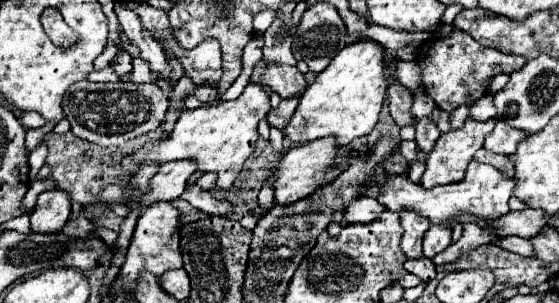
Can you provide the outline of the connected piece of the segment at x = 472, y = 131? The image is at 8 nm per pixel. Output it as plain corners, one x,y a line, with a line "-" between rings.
466,119
464,127
458,129
458,131
448,131
444,135
440,135
440,139
436,141
434,149
426,155
426,171
420,179
420,185
430,189
430,187
436,187
436,185
446,185
446,183
456,183
460,179
464,179
464,171
468,167
468,163
472,161
474,153
484,145
484,137
492,131
496,121
474,121
474,119

